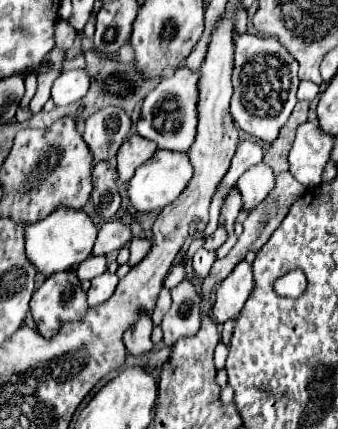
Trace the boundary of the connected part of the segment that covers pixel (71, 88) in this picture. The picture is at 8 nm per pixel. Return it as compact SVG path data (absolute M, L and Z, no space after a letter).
M66 70L52 86L52 100L56 106L66 106L80 100L90 88L90 76L86 70Z

